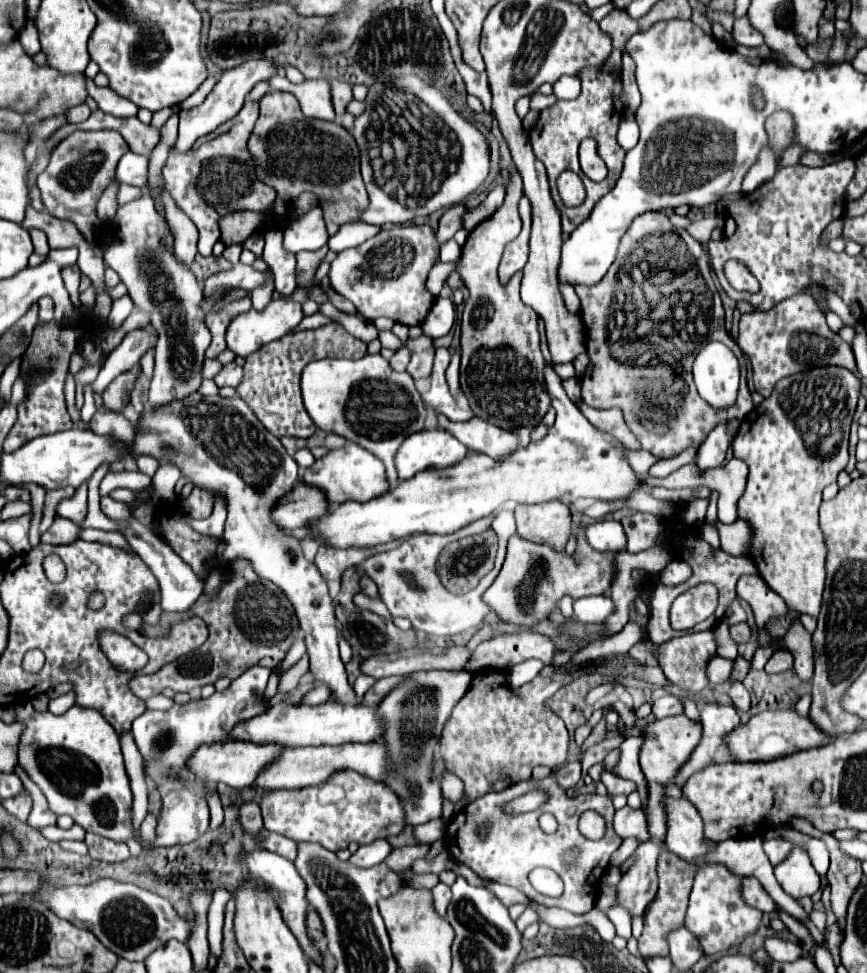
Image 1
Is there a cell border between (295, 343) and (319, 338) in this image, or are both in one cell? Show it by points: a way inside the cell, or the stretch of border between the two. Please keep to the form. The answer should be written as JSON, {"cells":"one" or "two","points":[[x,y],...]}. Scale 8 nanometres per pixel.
{"cells":"one","points":[[313,346]]}

